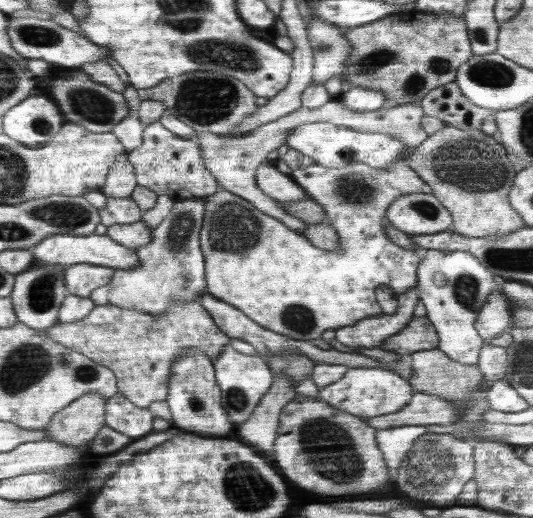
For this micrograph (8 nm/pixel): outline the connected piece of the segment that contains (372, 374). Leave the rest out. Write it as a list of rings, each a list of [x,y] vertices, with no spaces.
[[[356,368],[348,370],[339,381],[320,389],[319,398],[345,413],[370,418],[398,412],[411,401],[414,393],[410,383],[391,370]]]

